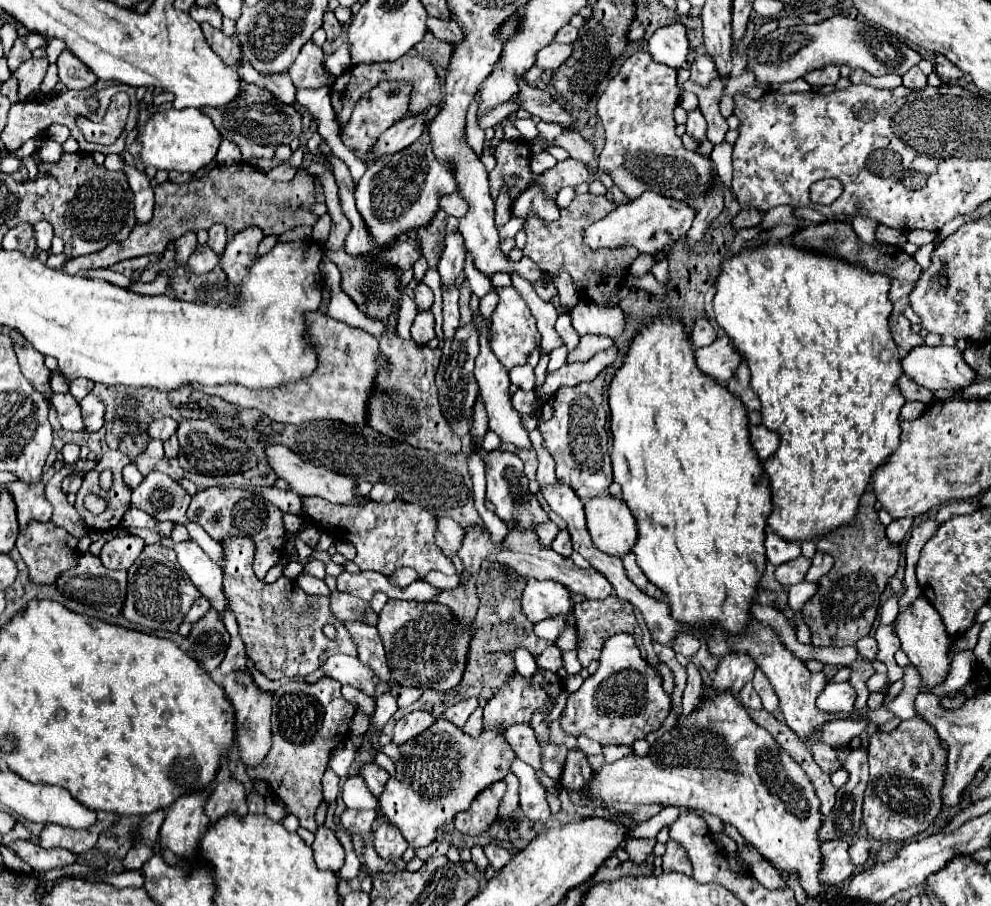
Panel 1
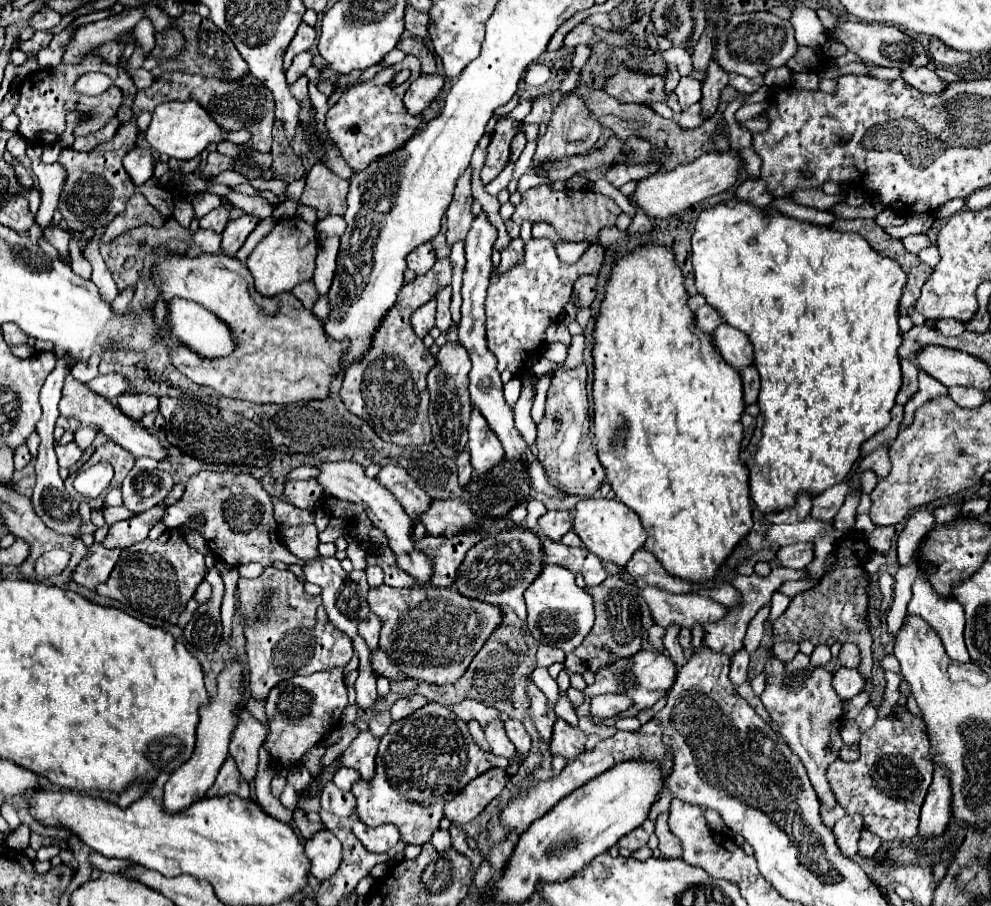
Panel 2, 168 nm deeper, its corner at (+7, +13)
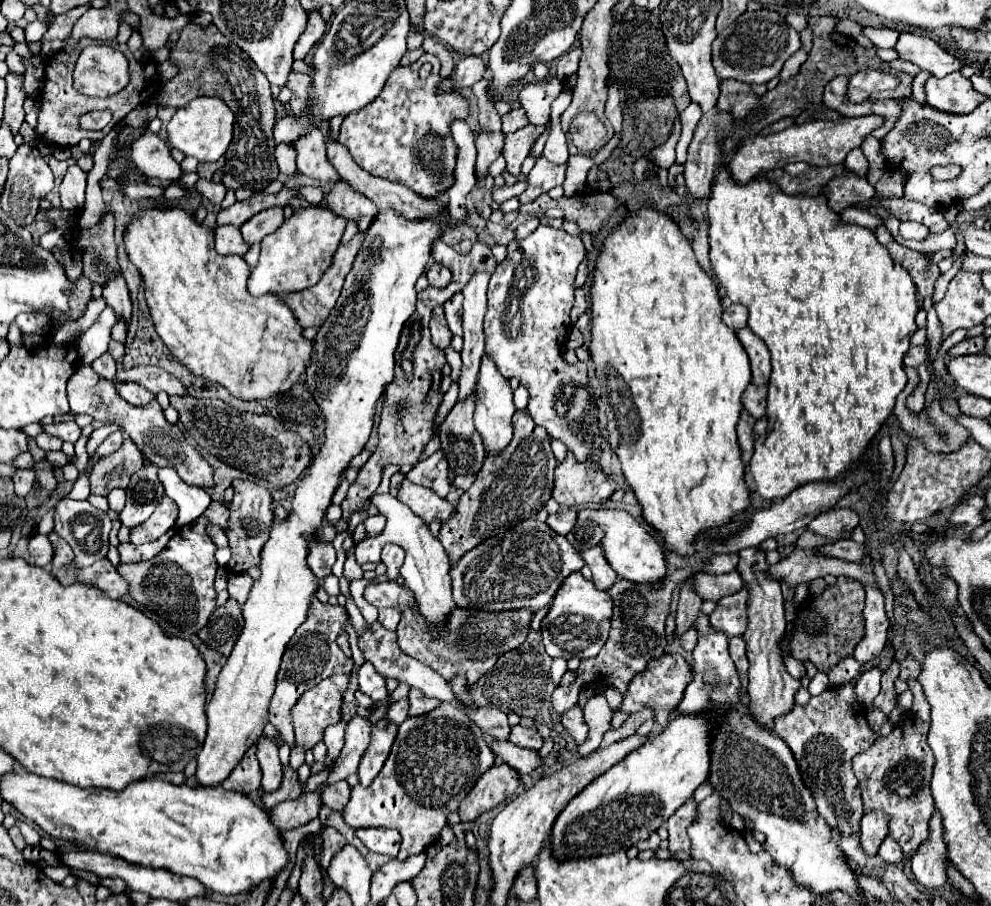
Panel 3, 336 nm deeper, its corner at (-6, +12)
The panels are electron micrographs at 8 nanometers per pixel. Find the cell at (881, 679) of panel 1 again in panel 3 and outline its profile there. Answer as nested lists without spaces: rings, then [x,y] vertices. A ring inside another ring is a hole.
[[[933,813],[931,821],[929,821],[929,841],[925,841],[925,845],[921,845],[921,849],[917,849],[917,853],[911,859],[911,869],[915,879],[933,889],[933,887],[941,887],[945,885],[945,865],[949,865],[947,859],[947,849],[945,849],[945,839],[941,837],[941,817],[937,817],[937,813]]]

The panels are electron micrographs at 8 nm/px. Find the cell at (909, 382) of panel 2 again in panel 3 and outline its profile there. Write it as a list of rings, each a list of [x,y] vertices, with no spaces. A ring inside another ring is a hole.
[[[905,369],[905,373],[907,373],[908,377],[907,387],[905,387],[903,393],[897,397],[897,405],[895,405],[893,410],[893,414],[897,418],[902,430],[911,438],[917,437],[921,439],[931,451],[955,451],[957,447],[961,447],[961,445],[967,441],[967,437],[971,437],[971,435],[969,435],[969,431],[965,431],[955,419],[951,419],[949,415],[945,415],[945,413],[941,411],[941,405],[939,405],[937,399],[933,399],[931,405],[925,407],[923,411],[919,411],[919,413],[911,413],[911,411],[909,411],[909,407],[907,407],[907,397],[909,397],[909,395],[915,391],[915,387],[919,385],[919,373],[917,373],[917,369]]]

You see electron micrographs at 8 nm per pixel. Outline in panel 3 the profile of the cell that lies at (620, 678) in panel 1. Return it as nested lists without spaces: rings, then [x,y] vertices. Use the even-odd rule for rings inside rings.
[[[665,653],[663,657],[657,657],[657,659],[649,661],[645,673],[639,673],[639,677],[635,677],[629,683],[627,693],[623,695],[623,703],[621,703],[621,707],[617,711],[623,711],[623,713],[631,715],[631,713],[641,711],[643,707],[649,707],[655,713],[655,721],[661,727],[665,727],[667,721],[669,721],[671,711],[675,709],[675,705],[679,705],[679,701],[683,697],[683,691],[689,685],[689,681],[691,681],[691,667],[683,659],[683,655],[679,655],[679,653]]]

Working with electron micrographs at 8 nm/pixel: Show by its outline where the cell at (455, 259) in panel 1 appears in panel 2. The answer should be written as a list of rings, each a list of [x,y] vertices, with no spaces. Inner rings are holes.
[[[468,166],[464,174],[458,178],[458,184],[454,188],[454,200],[448,206],[446,220],[448,220],[448,242],[454,244],[462,240],[468,234],[468,228],[474,220],[472,214],[472,196],[470,196],[470,178],[472,178],[472,168]]]

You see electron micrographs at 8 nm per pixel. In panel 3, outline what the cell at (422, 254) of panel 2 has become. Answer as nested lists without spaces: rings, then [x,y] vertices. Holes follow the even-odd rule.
[[[433,263],[425,275],[429,279],[429,285],[433,287],[447,287],[451,281],[451,271],[441,263]]]

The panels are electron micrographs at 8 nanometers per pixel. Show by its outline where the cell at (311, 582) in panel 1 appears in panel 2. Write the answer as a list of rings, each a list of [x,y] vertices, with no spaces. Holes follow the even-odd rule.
[[[196,472],[188,484],[186,484],[186,492],[182,496],[182,500],[178,500],[176,504],[172,504],[162,522],[166,528],[178,528],[182,526],[184,522],[190,522],[190,516],[194,514],[200,514],[204,516],[202,520],[192,520],[198,528],[200,528],[200,534],[206,538],[212,554],[226,562],[228,566],[242,566],[242,564],[250,564],[250,562],[258,562],[262,564],[264,568],[272,566],[276,560],[284,562],[284,564],[296,564],[301,567],[304,566],[302,560],[296,560],[296,556],[292,556],[292,552],[288,552],[284,548],[284,544],[278,540],[278,524],[274,520],[274,514],[272,514],[272,500],[270,500],[270,494],[262,488],[262,484],[248,476],[248,474],[232,474],[232,472]]]

